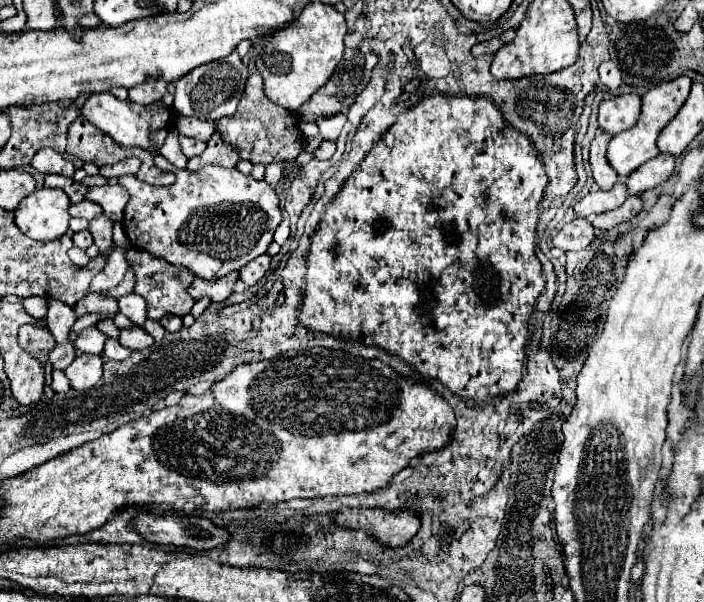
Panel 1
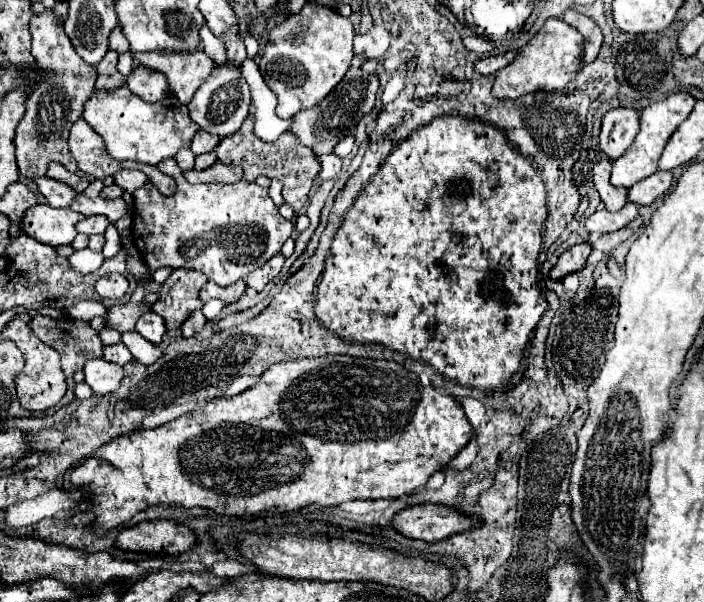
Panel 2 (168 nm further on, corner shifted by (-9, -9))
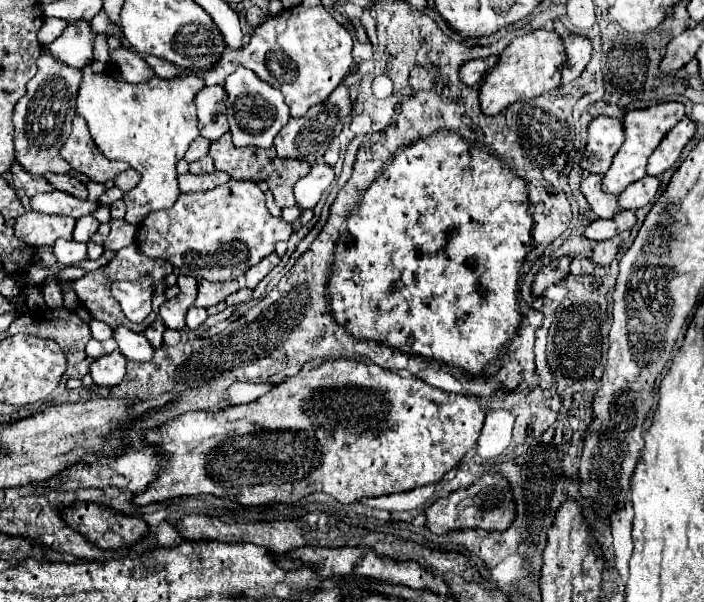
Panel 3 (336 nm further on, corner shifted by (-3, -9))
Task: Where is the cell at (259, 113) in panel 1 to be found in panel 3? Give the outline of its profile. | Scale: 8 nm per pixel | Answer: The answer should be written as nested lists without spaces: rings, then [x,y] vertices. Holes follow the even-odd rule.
[[[226,134],[220,140],[214,140],[210,146],[210,156],[214,158],[214,166],[216,170],[228,172],[234,180],[250,180],[250,182],[260,182],[266,180],[266,184],[270,186],[274,200],[280,208],[288,208],[288,206],[296,206],[296,198],[294,198],[294,184],[306,176],[310,172],[310,164],[298,158],[280,158],[276,156],[276,148],[256,148],[256,146],[244,146],[244,148],[236,148],[232,144],[232,136]]]

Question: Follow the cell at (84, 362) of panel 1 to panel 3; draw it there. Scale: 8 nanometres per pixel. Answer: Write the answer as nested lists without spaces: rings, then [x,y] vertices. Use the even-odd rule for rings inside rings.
[[[112,352],[110,356],[96,358],[90,364],[90,376],[98,386],[116,386],[124,378],[126,358],[120,352]]]

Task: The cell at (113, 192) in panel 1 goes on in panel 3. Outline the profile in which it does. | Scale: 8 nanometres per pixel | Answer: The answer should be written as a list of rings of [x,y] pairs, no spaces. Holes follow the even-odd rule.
[[[54,190],[54,192],[44,192],[38,196],[32,196],[32,208],[38,212],[46,212],[46,214],[64,214],[64,216],[72,216],[72,218],[82,218],[92,214],[96,208],[100,208],[100,202],[90,202],[90,200],[80,200],[74,198],[66,192]]]

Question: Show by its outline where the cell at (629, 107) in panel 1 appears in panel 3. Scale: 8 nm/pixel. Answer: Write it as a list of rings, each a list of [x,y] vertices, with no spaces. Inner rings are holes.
[[[598,116],[588,126],[588,144],[584,158],[580,160],[580,166],[586,172],[604,174],[614,154],[620,150],[624,142],[624,126],[622,120],[610,118],[610,116]]]

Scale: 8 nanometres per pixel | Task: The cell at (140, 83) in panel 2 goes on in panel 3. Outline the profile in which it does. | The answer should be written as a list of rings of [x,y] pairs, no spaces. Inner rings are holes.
[[[118,48],[116,52],[110,54],[110,58],[112,58],[112,62],[118,64],[122,78],[130,84],[150,82],[156,76],[154,70],[142,60],[142,56],[138,56],[136,52],[132,52],[128,48]]]

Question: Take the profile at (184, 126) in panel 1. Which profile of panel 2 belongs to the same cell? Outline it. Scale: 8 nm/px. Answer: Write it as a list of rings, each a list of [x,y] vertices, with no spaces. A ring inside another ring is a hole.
[[[198,132],[192,140],[192,152],[198,156],[198,154],[206,154],[206,152],[212,152],[216,148],[216,144],[220,142],[218,136],[212,136],[208,132]]]

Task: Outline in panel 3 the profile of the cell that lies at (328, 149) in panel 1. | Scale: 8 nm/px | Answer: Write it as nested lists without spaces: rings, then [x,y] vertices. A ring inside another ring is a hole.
[[[318,162],[310,168],[310,172],[298,180],[294,186],[294,196],[300,208],[314,208],[320,200],[322,192],[328,188],[328,184],[334,180],[334,168],[326,162]]]

